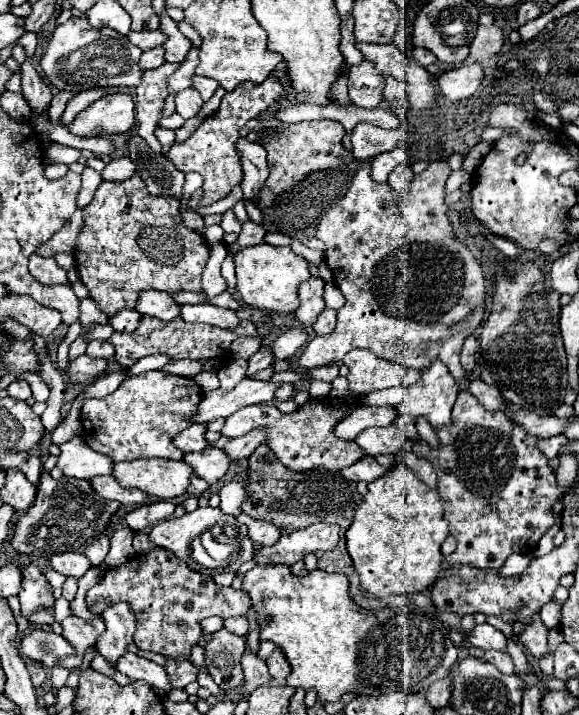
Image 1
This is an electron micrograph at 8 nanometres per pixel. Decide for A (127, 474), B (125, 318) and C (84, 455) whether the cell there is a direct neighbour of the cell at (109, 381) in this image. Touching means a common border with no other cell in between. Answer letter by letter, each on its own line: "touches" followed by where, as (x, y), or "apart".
A: apart
B: apart
C: apart

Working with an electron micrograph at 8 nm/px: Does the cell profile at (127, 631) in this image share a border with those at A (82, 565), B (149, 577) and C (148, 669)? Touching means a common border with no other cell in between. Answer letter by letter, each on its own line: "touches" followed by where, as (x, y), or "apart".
A: apart
B: touches (130, 610)
C: touches (121, 656)

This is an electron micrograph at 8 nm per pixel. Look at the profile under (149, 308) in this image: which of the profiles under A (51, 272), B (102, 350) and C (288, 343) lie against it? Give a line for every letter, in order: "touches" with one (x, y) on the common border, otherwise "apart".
A: apart
B: apart
C: apart

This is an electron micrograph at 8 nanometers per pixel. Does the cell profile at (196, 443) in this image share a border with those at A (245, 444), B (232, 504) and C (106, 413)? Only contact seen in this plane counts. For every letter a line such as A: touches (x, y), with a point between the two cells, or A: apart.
A: apart
B: apart
C: touches (176, 435)

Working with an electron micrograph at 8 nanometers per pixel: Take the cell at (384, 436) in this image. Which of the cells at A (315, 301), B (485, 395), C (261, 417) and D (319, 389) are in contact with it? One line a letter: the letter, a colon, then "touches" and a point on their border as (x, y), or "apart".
A: apart
B: apart
C: touches (360, 447)
D: apart

